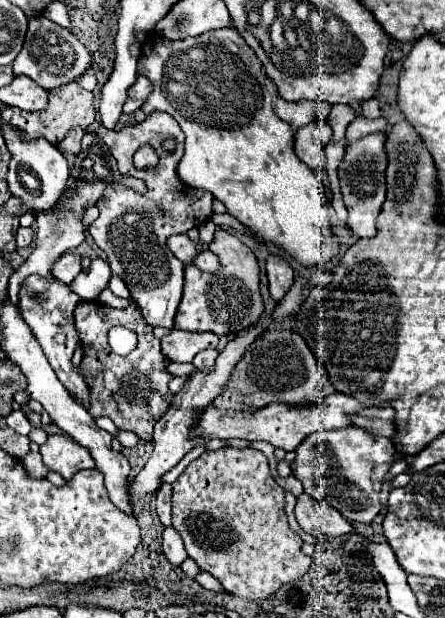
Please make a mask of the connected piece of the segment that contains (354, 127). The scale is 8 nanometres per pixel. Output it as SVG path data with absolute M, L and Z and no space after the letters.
M361 116L361 118L355 118L349 124L345 138L347 138L347 144L351 144L351 142L357 142L357 140L361 140L361 138L373 134L373 132L381 132L385 128L387 128L387 120L383 116L381 118L375 118L375 120L365 120Z

